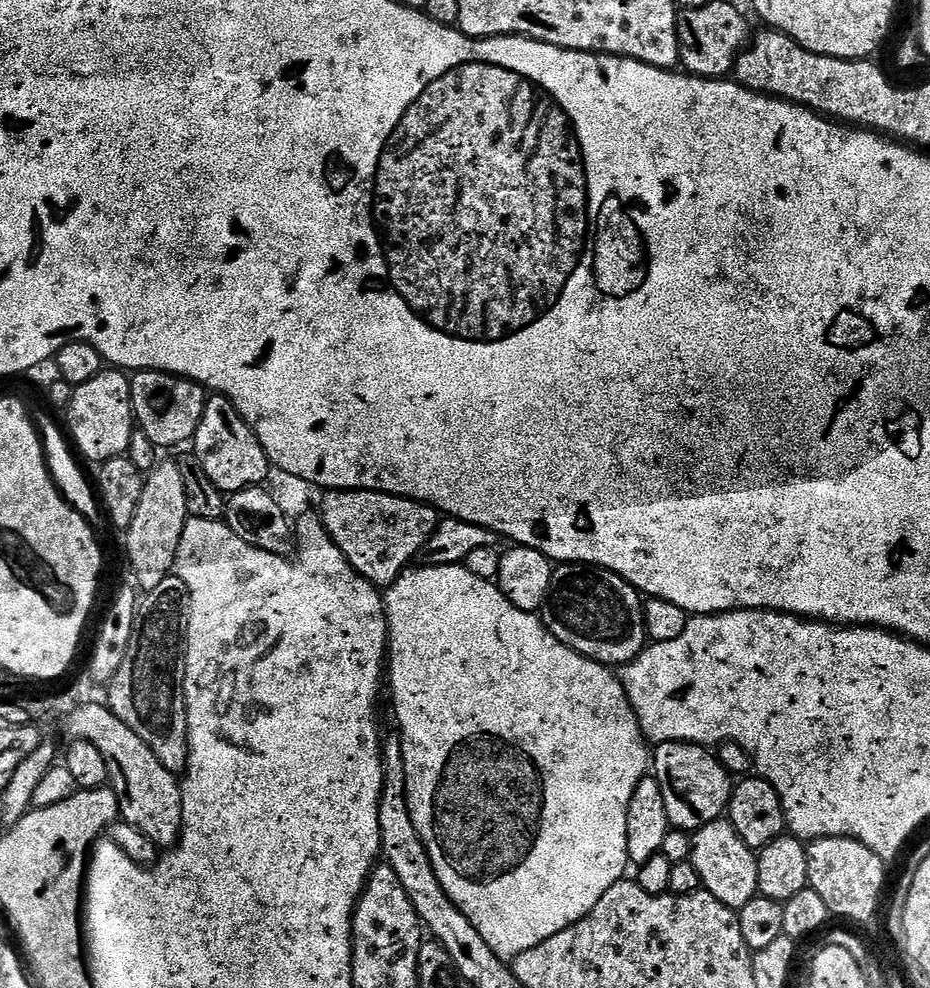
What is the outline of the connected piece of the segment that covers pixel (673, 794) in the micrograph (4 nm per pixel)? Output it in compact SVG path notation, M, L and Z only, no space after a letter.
M678 742L657 744L650 768L662 790L666 818L673 829L695 834L702 826L721 819L727 813L734 780L707 747Z

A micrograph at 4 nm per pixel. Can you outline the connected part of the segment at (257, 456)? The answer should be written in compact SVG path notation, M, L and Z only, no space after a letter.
M212 394L205 399L202 420L190 441L194 459L202 466L206 478L214 482L219 492L231 494L244 488L263 485L270 469L268 456L262 450L251 426L242 419L238 410L225 396Z

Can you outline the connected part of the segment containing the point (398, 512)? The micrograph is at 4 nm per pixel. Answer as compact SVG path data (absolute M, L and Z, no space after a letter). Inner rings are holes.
M328 490L323 496L319 519L325 532L348 560L348 566L373 586L393 584L415 561L412 559L423 553L430 534L442 519L431 504L385 492Z

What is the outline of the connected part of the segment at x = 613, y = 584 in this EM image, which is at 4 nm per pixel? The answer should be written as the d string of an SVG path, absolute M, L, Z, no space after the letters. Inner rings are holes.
M561 564L553 567L550 586L552 591L544 599L538 615L558 642L609 666L631 664L644 651L642 596L631 584L625 584L621 576L582 564Z

